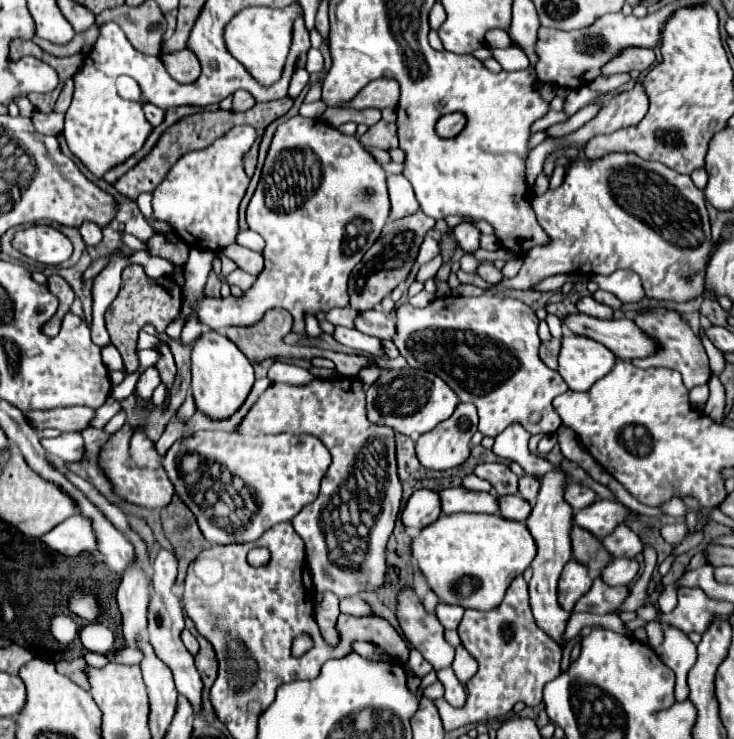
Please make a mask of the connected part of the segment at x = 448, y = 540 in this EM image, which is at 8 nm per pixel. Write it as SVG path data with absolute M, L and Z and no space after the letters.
M453 513L441 515L413 539L413 559L441 603L489 611L497 607L511 583L535 557L535 541L525 523L499 515Z

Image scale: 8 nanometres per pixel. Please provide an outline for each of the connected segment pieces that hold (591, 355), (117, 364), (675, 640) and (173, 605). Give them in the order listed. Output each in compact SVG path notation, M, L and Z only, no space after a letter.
M569 335L561 339L559 375L573 391L587 391L613 369L615 361L613 351L589 337Z
M109 345L109 347L101 349L101 351L103 351L103 363L105 363L105 367L107 367L109 371L123 371L123 373L125 373L123 359L119 357L119 351L117 351L113 345Z
M661 623L661 627L663 627L663 643L659 645L657 657L667 667L671 667L673 673L677 675L675 699L685 701L689 695L687 673L697 659L697 647L683 631L677 631L677 627L673 627L669 623Z
M161 549L153 561L153 579L151 579L151 601L149 601L149 611L147 611L147 635L149 635L149 643L153 645L157 657L169 665L169 669L173 671L173 679L175 679L175 687L179 691L179 695L187 697L191 701L193 707L201 705L201 677L195 669L193 663L193 655L185 649L183 641L179 639L179 633L183 631L185 623L183 623L183 611L181 611L181 601L175 597L173 583L177 577L177 559L171 551Z

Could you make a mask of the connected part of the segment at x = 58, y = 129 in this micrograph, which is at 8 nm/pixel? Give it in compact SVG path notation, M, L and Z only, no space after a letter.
M35 112L32 123L38 133L47 136L58 136L64 129L64 119L65 115L62 113L44 114Z

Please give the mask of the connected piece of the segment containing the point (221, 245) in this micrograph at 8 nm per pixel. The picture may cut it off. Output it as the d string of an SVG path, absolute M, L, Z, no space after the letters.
M241 125L233 127L217 143L205 147L205 151L183 155L153 193L153 217L171 223L177 237L195 249L215 253L235 243L235 235L239 231L237 211L249 185L249 177L243 171L243 157L255 139L255 129Z

